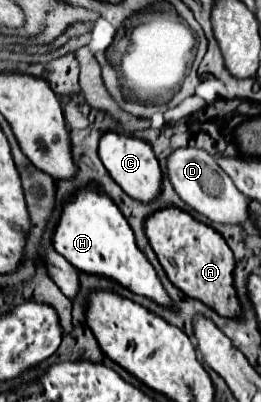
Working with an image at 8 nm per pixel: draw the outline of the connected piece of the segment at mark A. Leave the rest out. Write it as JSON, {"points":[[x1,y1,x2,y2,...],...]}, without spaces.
{"points":[[165,208,149,216,145,222,145,232,167,278,183,294,201,300,205,306,213,308,225,318,237,318,237,314,241,314,237,290,233,290,233,252,223,242,219,232,203,222,197,222,193,216,179,208]]}

